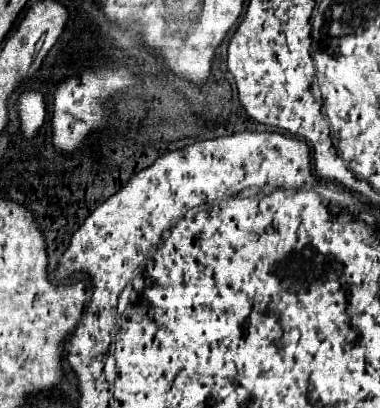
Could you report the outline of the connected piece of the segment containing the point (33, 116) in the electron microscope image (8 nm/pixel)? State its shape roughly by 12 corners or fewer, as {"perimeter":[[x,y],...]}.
{"perimeter":[[28,91],[20,97],[18,115],[26,139],[44,123],[42,93]]}

